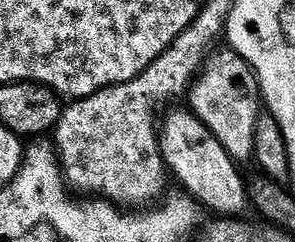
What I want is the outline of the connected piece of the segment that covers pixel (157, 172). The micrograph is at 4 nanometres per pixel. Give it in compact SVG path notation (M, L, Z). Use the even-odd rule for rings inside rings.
M127 81L121 85L112 85L89 97L73 100L65 108L54 130L54 148L69 190L77 189L80 195L111 201L117 207L127 207L132 211L151 206L165 196L164 184L170 181L170 170L164 164L164 157L158 157L158 146L162 136L162 114L169 108L166 97L170 99L170 95L146 95L146 91L142 93L144 95L136 95L134 89L128 89Z

